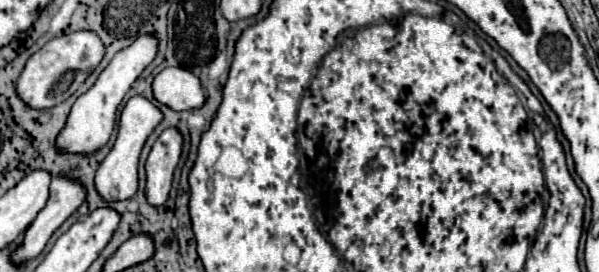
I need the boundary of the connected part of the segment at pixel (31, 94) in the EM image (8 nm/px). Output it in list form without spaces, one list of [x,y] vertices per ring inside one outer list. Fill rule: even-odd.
[[[72,32],[62,38],[52,38],[36,54],[32,54],[16,82],[16,94],[34,110],[54,108],[66,98],[70,98],[86,76],[98,66],[104,56],[104,44],[94,32]]]

